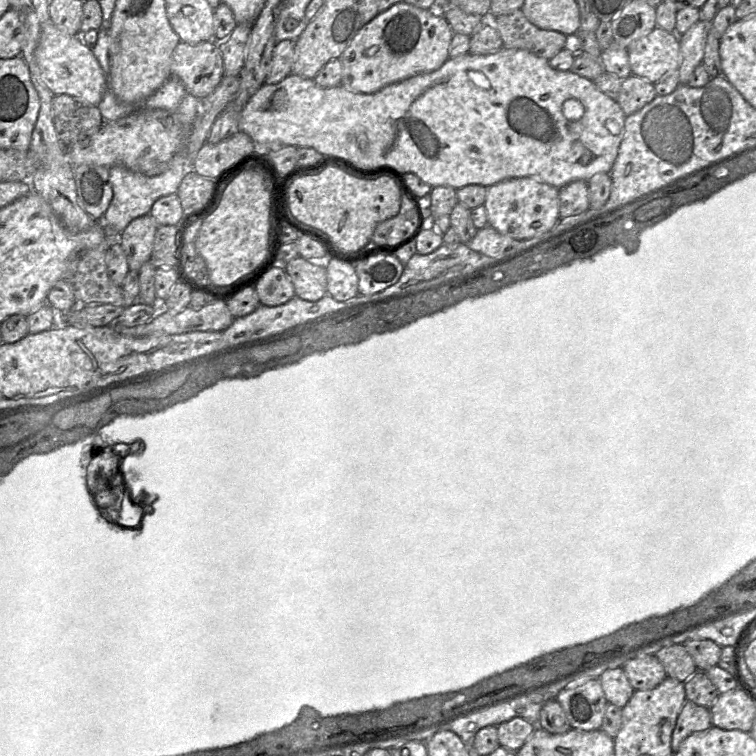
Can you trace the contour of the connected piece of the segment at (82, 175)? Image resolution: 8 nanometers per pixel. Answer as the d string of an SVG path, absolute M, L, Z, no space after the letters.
M82 164L74 168L79 205L95 220L101 219L112 199L110 168Z

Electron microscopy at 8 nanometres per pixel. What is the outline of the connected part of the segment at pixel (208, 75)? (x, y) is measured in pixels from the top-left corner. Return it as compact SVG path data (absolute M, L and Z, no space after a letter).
M204 41L190 45L179 42L172 54L170 77L180 79L194 97L208 97L224 77L223 57L218 43Z

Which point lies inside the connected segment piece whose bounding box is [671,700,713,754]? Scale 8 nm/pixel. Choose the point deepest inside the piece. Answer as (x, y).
(693, 718)

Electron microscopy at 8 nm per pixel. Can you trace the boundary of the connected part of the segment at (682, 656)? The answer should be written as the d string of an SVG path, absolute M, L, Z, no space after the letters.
M683 645L663 648L655 654L655 657L663 665L667 677L682 683L698 671L691 655Z

